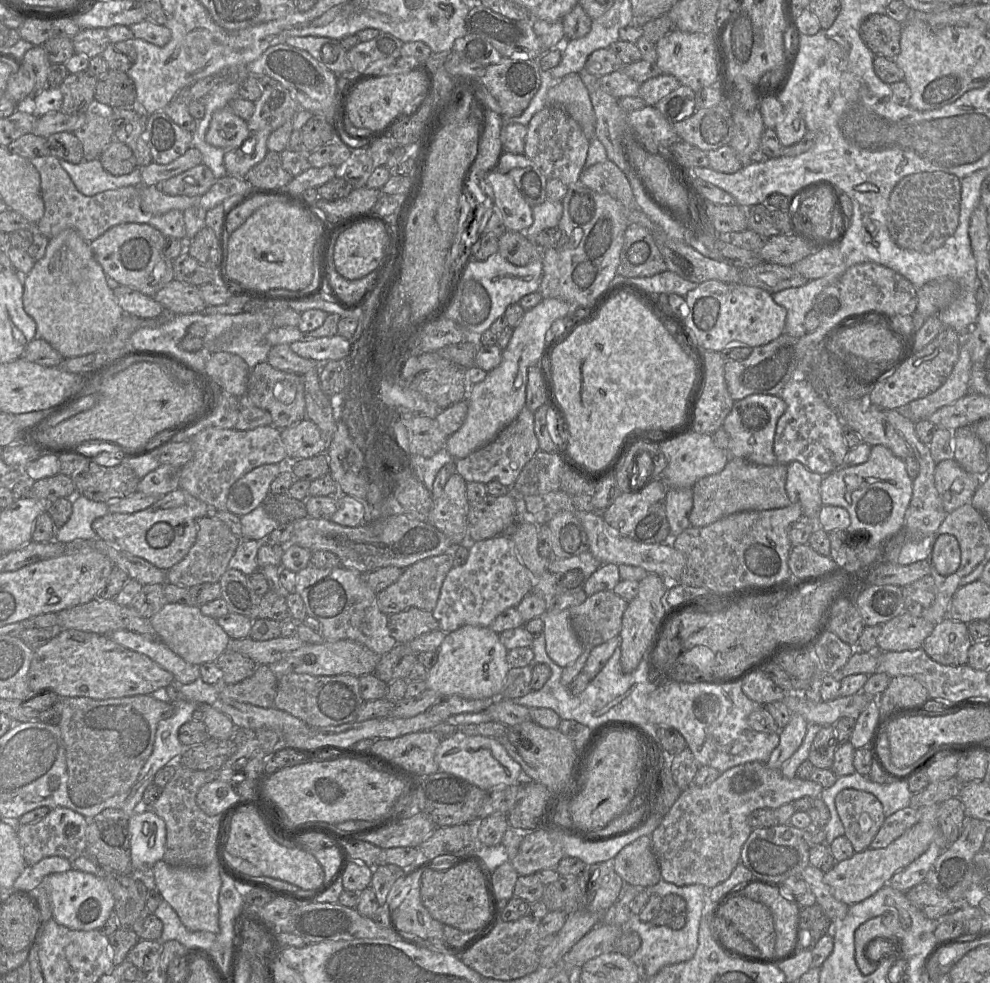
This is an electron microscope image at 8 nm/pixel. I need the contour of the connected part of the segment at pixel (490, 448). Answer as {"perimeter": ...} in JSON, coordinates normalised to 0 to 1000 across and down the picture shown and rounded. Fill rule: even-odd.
{"perimeter":[[[529,413],[523,423],[497,450],[469,466],[459,468],[461,481],[471,490],[492,492],[502,489],[511,495],[517,495],[528,475],[543,458],[543,447],[539,438],[539,420]]]}

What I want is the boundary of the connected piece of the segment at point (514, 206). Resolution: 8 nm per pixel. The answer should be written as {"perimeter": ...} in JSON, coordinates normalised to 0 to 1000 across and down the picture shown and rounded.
{"perimeter":[[[502,172],[490,178],[490,184],[498,193],[499,213],[506,219],[512,234],[530,236],[538,227],[538,211],[536,211],[525,197],[518,182],[511,176]]]}

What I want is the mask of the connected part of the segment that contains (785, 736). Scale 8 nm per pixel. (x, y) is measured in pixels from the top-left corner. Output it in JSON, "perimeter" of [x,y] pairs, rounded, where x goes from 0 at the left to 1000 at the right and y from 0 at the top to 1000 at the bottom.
{"perimeter":[[[800,725],[798,727],[798,732],[796,737],[792,741],[788,742],[787,757],[780,764],[777,772],[774,775],[774,778],[779,782],[788,783],[790,777],[793,774],[795,774],[809,758],[814,748],[815,740],[816,740],[816,736],[809,727],[805,725]]]}

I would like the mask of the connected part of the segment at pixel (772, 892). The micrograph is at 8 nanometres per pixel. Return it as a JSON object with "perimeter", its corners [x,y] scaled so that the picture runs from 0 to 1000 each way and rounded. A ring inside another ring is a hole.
{"perimeter":[[[770,899],[758,900],[747,911],[768,918],[777,924],[784,948],[783,969],[795,969],[807,949],[807,922],[804,916],[797,916],[790,905]]]}

